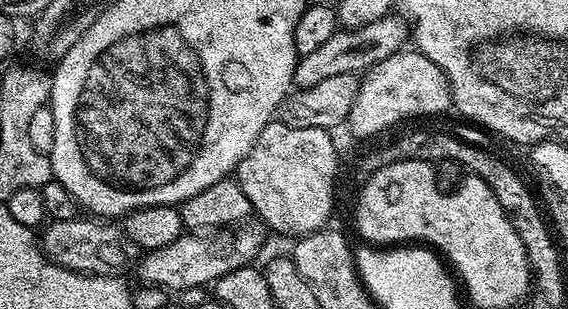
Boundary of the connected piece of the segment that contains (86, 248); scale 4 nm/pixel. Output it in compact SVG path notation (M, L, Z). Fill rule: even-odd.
M77 215L67 221L51 220L41 230L40 244L47 259L55 265L87 275L110 275L122 271L118 269L124 268L129 263L130 256L136 253L136 246L126 237L125 228L118 226L117 229L114 226L117 224L103 223L98 219L82 219Z

